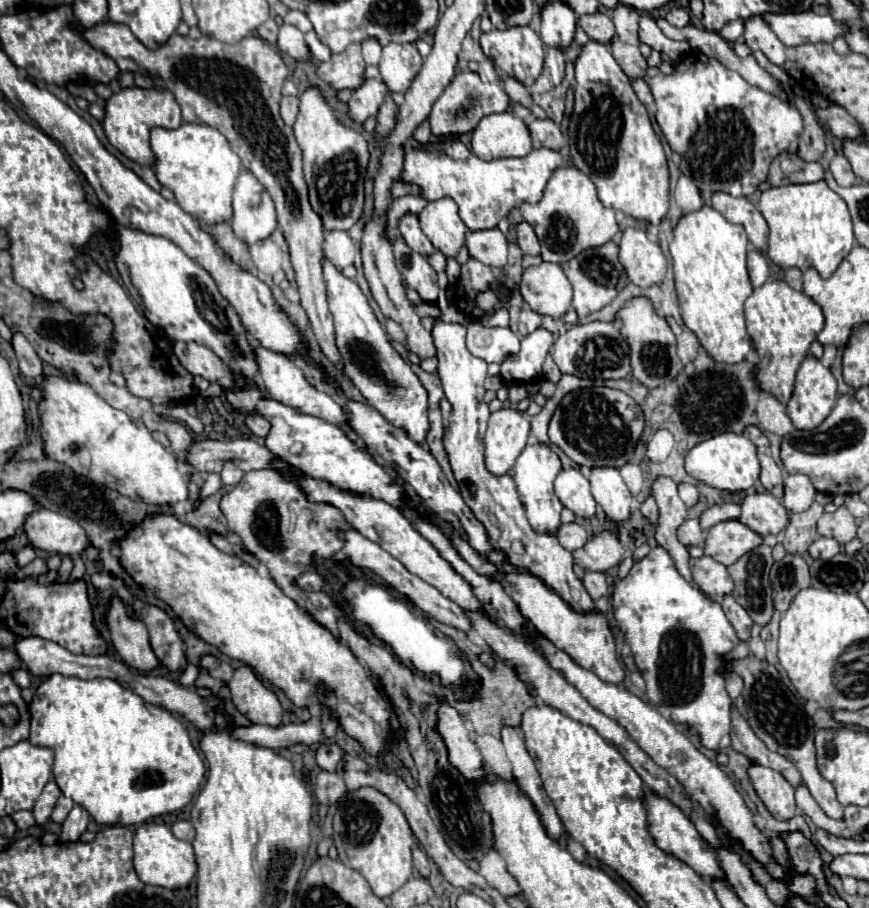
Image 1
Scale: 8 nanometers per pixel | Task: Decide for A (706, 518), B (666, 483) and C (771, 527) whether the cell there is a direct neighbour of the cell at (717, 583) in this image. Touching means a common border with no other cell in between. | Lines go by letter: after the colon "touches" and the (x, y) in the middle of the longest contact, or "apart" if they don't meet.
A: apart
B: touches (690, 570)
C: apart

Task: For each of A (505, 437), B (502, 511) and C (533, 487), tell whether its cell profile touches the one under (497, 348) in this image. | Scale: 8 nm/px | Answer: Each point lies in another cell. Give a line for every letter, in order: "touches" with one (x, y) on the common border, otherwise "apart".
A: apart
B: touches (469, 349)
C: apart

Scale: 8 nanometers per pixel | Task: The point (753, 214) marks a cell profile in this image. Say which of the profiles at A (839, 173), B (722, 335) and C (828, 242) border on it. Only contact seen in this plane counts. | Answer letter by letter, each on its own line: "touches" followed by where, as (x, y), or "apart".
A: apart
B: touches (731, 222)
C: touches (765, 222)

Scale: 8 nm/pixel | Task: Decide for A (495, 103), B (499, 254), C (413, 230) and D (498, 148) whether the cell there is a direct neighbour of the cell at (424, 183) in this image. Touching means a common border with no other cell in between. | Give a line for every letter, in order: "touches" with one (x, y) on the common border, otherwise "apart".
A: touches (446, 138)
B: touches (482, 229)
C: apart
D: touches (499, 158)

